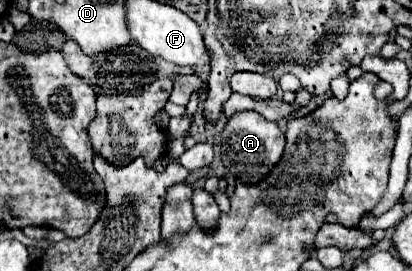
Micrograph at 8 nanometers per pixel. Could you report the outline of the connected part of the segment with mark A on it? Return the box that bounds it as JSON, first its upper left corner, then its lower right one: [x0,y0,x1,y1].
[221,110,285,184]

